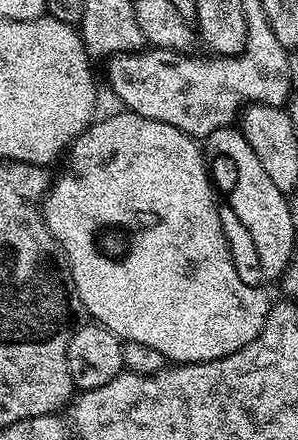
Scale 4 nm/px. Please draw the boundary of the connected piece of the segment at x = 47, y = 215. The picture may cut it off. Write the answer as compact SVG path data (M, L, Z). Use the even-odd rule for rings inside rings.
M118 110L115 116L106 116L103 120L102 117L95 119L85 132L79 134L70 145L65 160L66 169L63 170L62 177L59 180L57 177L51 183L50 191L42 202L42 217L46 220L52 238L56 238L56 242L62 247L62 253L70 267L72 282L76 282L80 302L85 315L91 321L103 324L123 342L131 340L140 346L156 350L167 362L174 364L212 362L216 358L236 354L236 350L248 346L248 342L252 342L256 334L260 334L270 313L272 300L266 297L264 289L249 284L234 265L234 256L230 253L229 242L226 241L226 228L222 225L222 216L218 213L217 202L214 201L214 188L210 185L209 174L206 173L208 160L195 137L176 130L176 126L144 118L129 110Z

